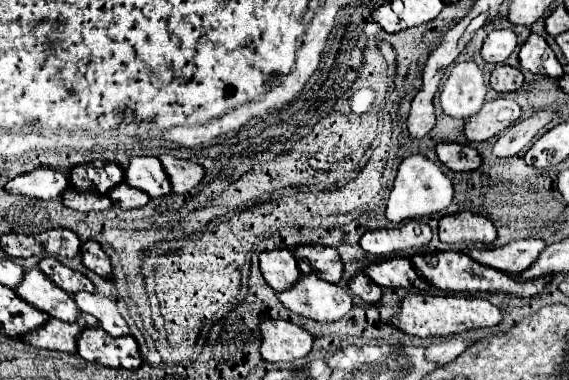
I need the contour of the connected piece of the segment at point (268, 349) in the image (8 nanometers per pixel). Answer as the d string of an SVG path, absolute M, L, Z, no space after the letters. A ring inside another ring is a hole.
M267 318L259 324L261 356L267 362L293 362L311 352L313 336L289 320Z

